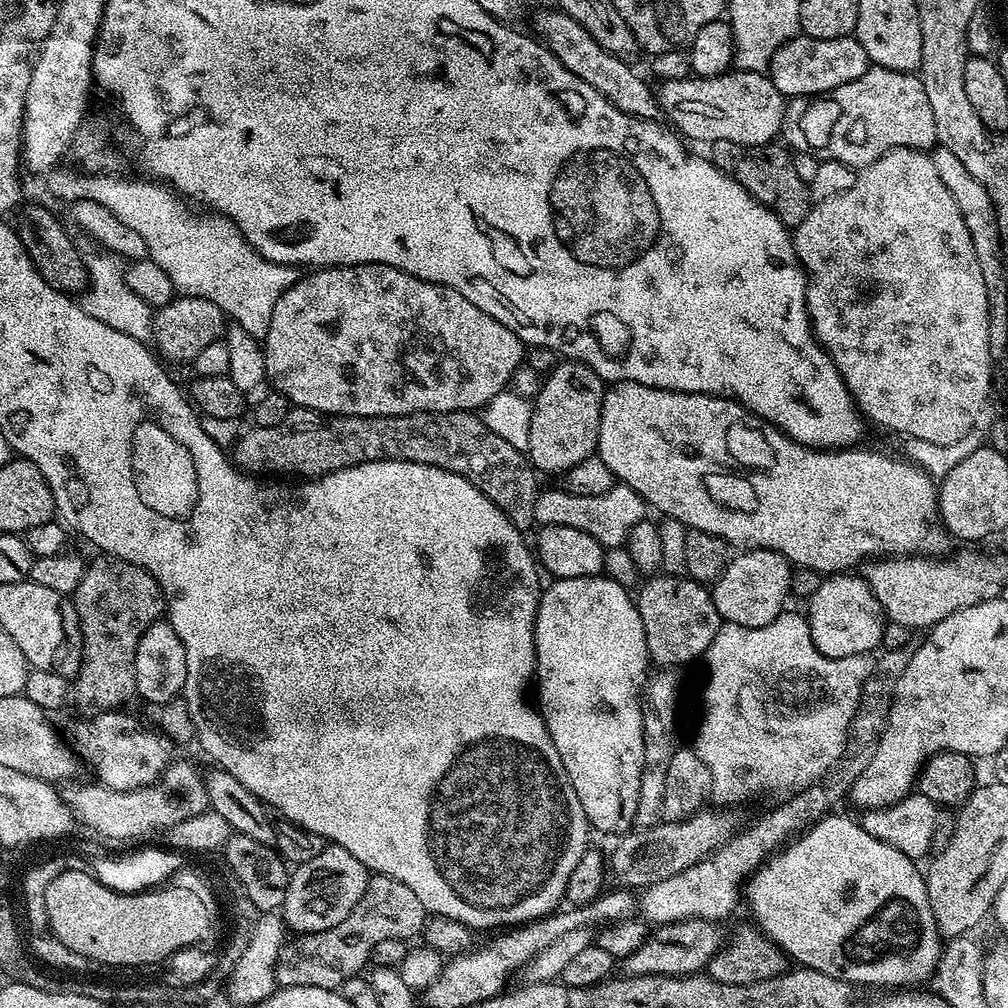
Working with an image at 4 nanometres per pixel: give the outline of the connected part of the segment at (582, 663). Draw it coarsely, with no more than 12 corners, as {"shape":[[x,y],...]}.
{"shape":[[599,576],[541,591],[538,711],[589,825],[636,824],[646,630]]}

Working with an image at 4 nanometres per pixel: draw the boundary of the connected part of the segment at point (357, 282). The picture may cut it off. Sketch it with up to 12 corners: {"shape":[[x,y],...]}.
{"shape":[[325,266],[264,378],[327,416],[471,412],[526,345],[450,286]]}

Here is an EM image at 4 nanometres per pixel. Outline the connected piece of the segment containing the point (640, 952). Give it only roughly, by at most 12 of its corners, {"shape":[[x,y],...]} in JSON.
{"shape":[[719,923],[653,927],[630,976],[695,976],[725,943]]}

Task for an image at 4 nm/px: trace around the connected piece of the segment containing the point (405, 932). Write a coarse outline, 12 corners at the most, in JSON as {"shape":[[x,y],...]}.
{"shape":[[373,875],[330,930],[285,939],[281,988],[339,989],[385,938],[425,927],[410,886]]}

